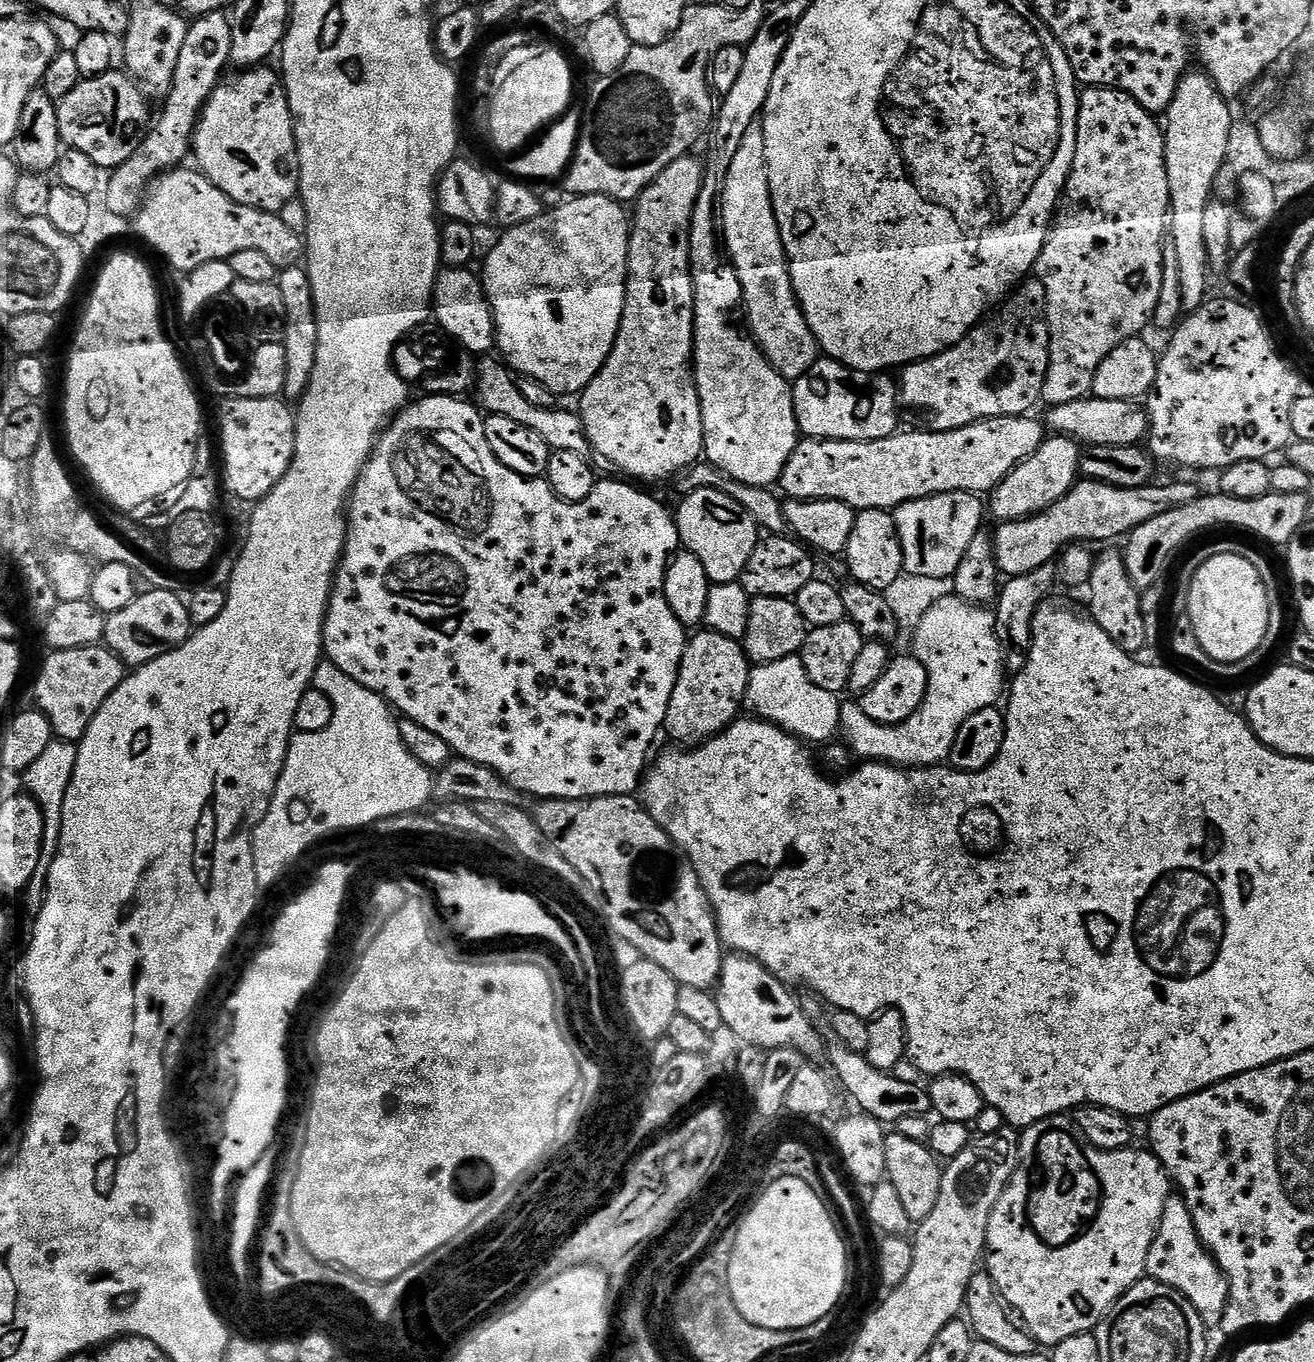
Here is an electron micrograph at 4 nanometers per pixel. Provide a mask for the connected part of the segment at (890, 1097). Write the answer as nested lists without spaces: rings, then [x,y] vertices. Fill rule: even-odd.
[[[832,1038],[832,1041],[830,1041],[829,1044],[827,1041],[826,1056],[827,1052],[828,1052],[828,1060],[830,1063],[832,1063],[833,1069],[831,1068],[831,1071],[834,1073],[834,1076],[835,1076],[834,1071],[836,1071],[837,1077],[835,1076],[835,1079],[838,1081],[838,1084],[839,1084],[838,1079],[840,1079],[841,1086],[844,1087],[845,1090],[848,1091],[850,1095],[852,1095],[853,1102],[857,1104],[857,1106],[855,1107],[859,1109],[861,1113],[866,1113],[869,1116],[873,1116],[874,1119],[879,1120],[880,1123],[882,1123],[885,1126],[894,1126],[898,1122],[898,1118],[908,1118],[910,1116],[928,1116],[929,1113],[932,1112],[932,1103],[930,1102],[930,1098],[928,1097],[928,1090],[923,1083],[915,1084],[914,1082],[902,1082],[901,1079],[892,1076],[891,1072],[883,1072],[882,1070],[875,1068],[875,1066],[868,1061],[868,1057],[867,1055],[865,1055],[865,1053],[855,1052],[855,1050],[853,1050],[852,1048],[848,1048],[846,1046],[846,1042],[839,1038]]]

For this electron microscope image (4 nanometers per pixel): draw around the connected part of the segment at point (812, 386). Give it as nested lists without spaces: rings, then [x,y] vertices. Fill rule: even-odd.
[[[814,364],[794,381],[794,414],[801,433],[817,440],[881,440],[896,435],[902,413],[897,381],[882,374],[874,381],[863,381],[859,387],[850,386],[845,371],[836,364]]]

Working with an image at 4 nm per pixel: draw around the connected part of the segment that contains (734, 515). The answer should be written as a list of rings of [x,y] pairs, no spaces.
[[[717,488],[694,490],[683,499],[680,509],[674,512],[681,545],[706,566],[706,574],[713,584],[737,583],[758,543],[756,520],[737,500]]]

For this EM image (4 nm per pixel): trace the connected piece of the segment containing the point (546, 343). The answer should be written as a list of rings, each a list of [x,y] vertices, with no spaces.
[[[573,196],[567,202],[569,204],[560,204],[557,208],[549,207],[530,222],[522,222],[518,226],[501,231],[500,241],[489,250],[488,257],[484,260],[484,272],[482,271],[484,292],[488,295],[496,322],[496,348],[501,352],[499,355],[503,357],[513,373],[542,382],[560,398],[570,395],[571,392],[573,394],[583,392],[584,387],[596,377],[598,370],[602,370],[614,346],[620,329],[628,285],[628,237],[630,235],[630,216],[629,213],[624,213],[625,205],[621,201],[613,200],[611,196]]]

